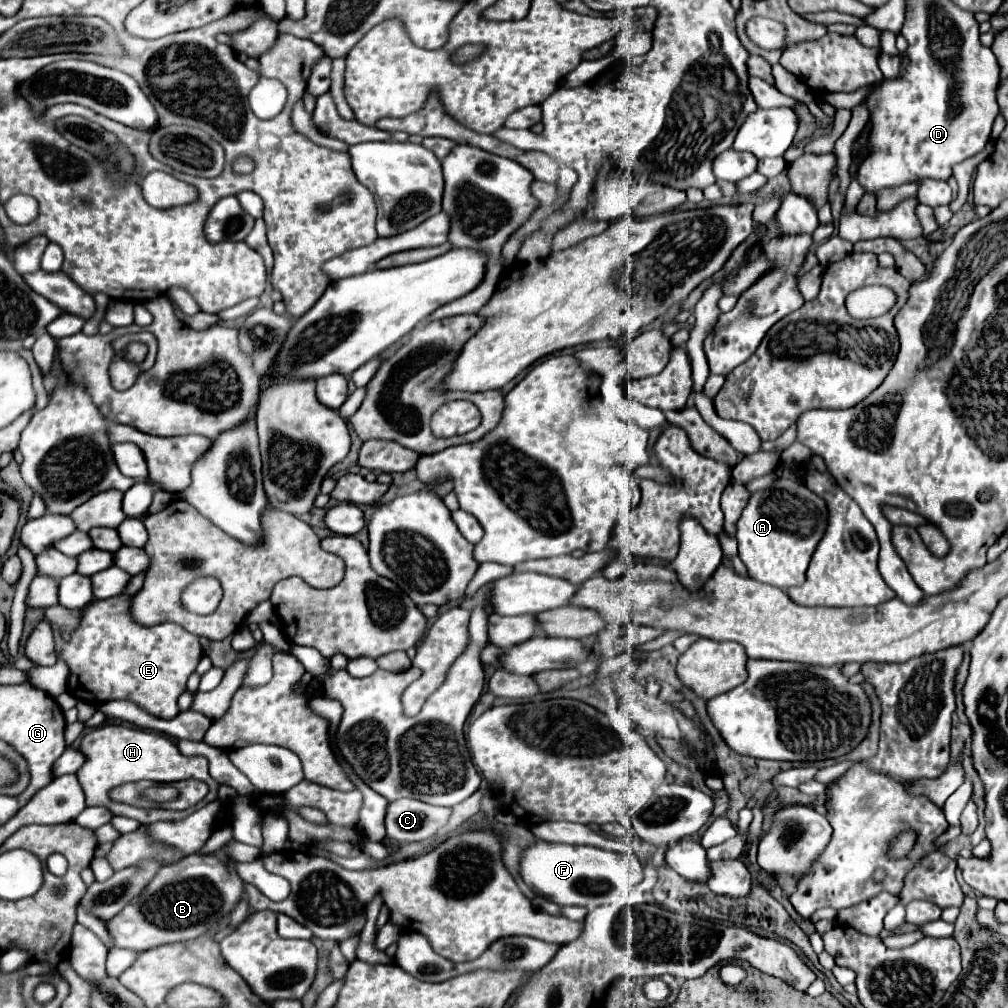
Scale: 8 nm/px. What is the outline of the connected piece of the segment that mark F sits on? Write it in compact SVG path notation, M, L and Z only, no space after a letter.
M538 841L528 845L528 849L522 853L520 873L524 883L536 895L544 895L548 901L558 903L560 907L576 903L594 909L632 891L634 885L642 881L642 863L636 859L636 855L622 855L588 845Z

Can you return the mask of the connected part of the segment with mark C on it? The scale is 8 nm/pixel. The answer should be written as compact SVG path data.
M396 799L386 809L386 835L402 843L424 841L446 825L450 813L448 807L428 805L418 799Z

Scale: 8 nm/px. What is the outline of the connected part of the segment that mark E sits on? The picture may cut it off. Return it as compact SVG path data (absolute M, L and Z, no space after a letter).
M118 595L114 599L106 601L94 601L84 611L80 627L74 631L72 639L66 643L60 639L60 633L54 629L56 637L56 651L62 653L64 661L70 667L70 677L68 677L68 693L74 693L82 701L92 701L92 703L106 703L112 699L126 699L134 701L138 707L148 711L154 717L160 719L172 719L180 713L176 701L180 693L186 689L188 677L194 673L198 661L202 659L202 645L196 635L188 633L182 629L178 623L160 623L154 627L142 627L132 621L128 613L130 597Z

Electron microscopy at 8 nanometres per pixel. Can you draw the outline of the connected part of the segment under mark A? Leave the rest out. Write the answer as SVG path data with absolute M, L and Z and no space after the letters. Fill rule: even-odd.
M778 477L778 481L770 489L754 493L750 497L750 505L746 505L746 509L742 511L742 517L738 521L738 533L736 533L736 539L740 539L740 559L746 565L750 577L760 583L768 583L768 585L774 585L780 589L802 585L806 581L806 571L808 571L810 559L812 559L820 539L824 537L826 527L828 527L826 501L822 497L818 497L814 491L810 491L806 485L802 485L798 481L794 483L792 479Z

